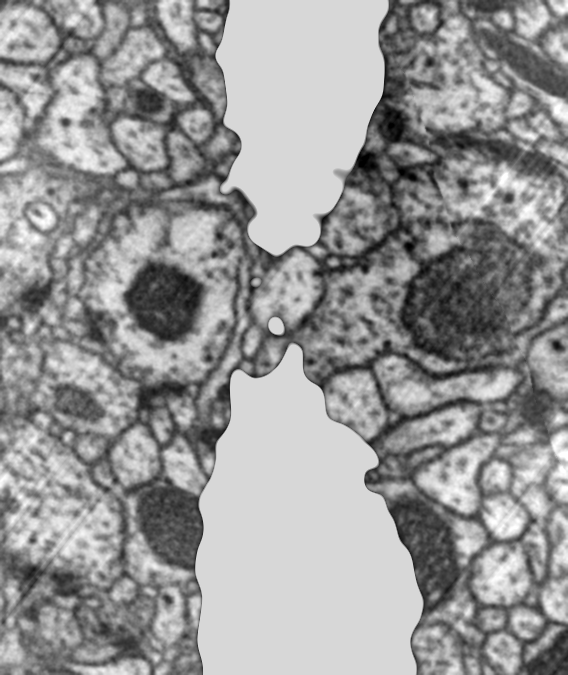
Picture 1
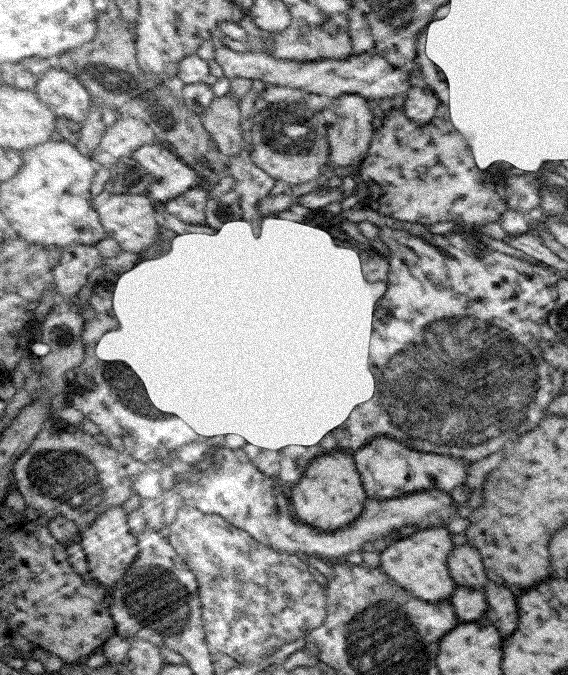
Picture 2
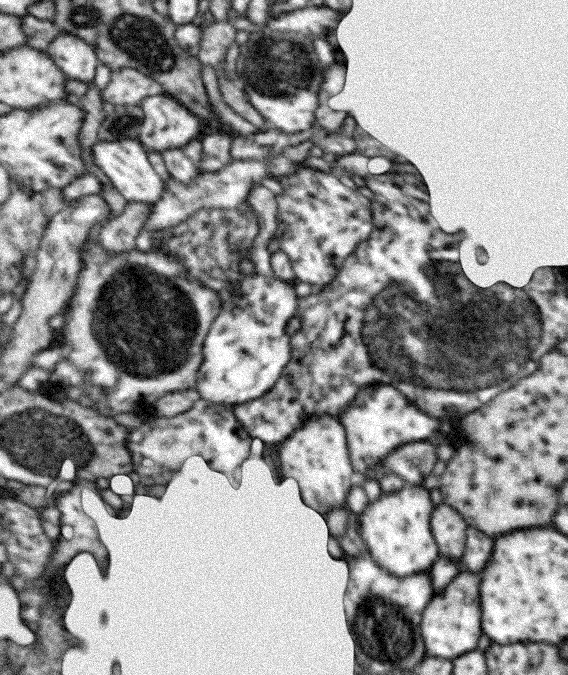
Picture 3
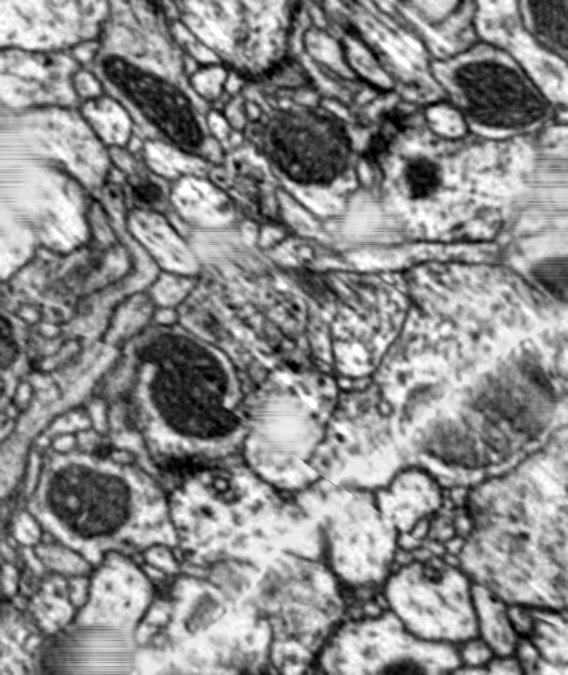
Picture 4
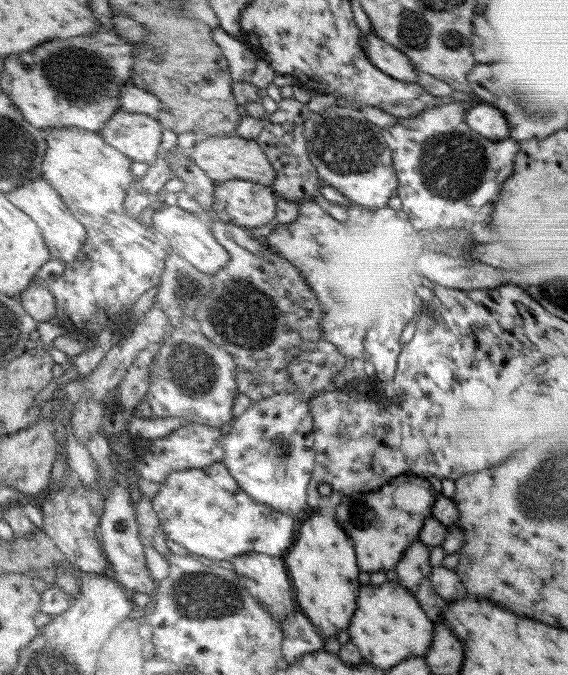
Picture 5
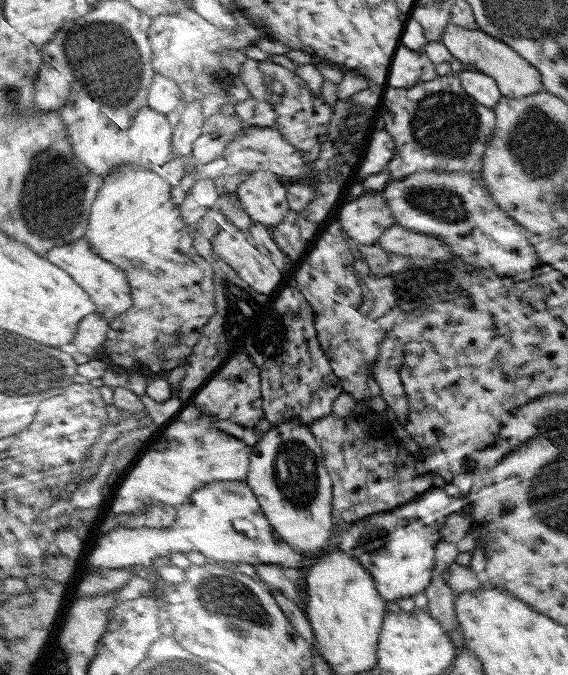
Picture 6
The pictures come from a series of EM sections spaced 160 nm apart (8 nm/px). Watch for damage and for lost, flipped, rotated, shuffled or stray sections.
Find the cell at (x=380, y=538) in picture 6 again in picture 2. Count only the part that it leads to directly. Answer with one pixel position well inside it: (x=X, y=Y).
(x=390, y=469)

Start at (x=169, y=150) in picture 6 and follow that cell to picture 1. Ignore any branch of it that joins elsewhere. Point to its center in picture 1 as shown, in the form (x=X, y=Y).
(x=78, y=9)

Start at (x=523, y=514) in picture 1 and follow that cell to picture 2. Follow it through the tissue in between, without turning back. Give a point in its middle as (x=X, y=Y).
(x=472, y=603)

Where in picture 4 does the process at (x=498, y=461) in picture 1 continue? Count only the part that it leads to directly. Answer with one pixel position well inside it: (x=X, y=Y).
(x=497, y=630)

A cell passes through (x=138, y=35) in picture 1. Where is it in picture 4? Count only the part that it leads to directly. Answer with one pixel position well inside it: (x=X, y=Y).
(x=161, y=158)

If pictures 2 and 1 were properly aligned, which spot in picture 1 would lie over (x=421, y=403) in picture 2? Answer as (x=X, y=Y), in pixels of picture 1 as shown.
(x=440, y=326)

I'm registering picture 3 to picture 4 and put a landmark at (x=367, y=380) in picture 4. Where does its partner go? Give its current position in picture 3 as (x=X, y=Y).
(x=331, y=286)

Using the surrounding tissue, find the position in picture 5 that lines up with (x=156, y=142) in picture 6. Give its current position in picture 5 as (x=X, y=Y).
(x=142, y=147)

